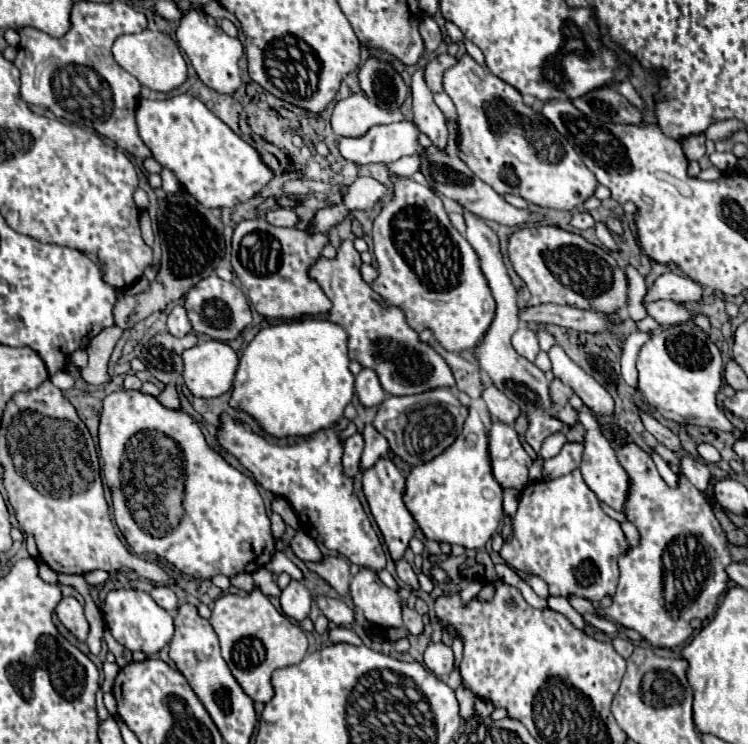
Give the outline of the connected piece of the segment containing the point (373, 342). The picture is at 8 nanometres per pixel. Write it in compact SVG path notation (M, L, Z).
M344 240L334 260L320 258L310 270L310 276L322 286L324 294L332 302L328 320L340 324L348 332L350 360L358 360L364 368L376 370L382 388L394 396L420 394L440 386L452 388L454 376L442 356L434 352L432 346L418 340L418 334L406 324L400 308L384 306L382 302L370 298L370 286L362 280L360 266L362 260L358 258L354 242Z

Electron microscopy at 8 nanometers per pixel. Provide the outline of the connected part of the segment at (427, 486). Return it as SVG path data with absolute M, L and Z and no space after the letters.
M470 408L464 430L448 450L434 460L412 468L406 478L404 502L428 540L478 550L498 530L504 516L502 486L492 476L486 428L474 408Z

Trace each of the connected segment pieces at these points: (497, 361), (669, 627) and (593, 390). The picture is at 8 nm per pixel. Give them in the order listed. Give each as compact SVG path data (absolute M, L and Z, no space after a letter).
M472 240L470 244L478 258L480 258L480 268L482 268L482 274L492 290L492 296L496 300L496 316L488 328L488 332L482 336L480 344L474 348L474 356L480 364L480 370L488 374L488 378L492 380L492 384L504 392L510 400L518 402L522 412L528 414L528 420L530 420L530 426L526 430L526 442L534 448L534 451L538 454L537 460L535 460L529 470L529 479L531 482L538 482L542 480L543 458L540 456L540 446L542 446L542 440L554 432L558 432L564 424L556 418L550 418L550 408L552 408L552 402L550 402L550 396L548 396L548 380L544 376L544 372L540 368L536 368L532 362L528 362L526 358L522 358L520 354L516 354L516 350L512 348L510 344L510 338L512 334L518 330L520 326L520 318L518 318L518 292L508 276L508 270L504 266L504 260L502 260L502 252L500 252L500 240Z
M600 424L600 432L612 444L616 444L616 448L614 448L616 458L630 478L628 496L626 496L622 512L626 514L626 520L632 522L640 532L638 546L630 546L618 558L620 582L618 582L616 594L612 598L612 606L606 608L606 616L616 620L624 628L636 630L644 642L648 642L656 648L682 646L692 634L690 622L694 618L704 620L704 618L714 616L720 596L728 590L730 578L726 574L726 566L732 562L732 558L728 552L724 532L720 528L720 522L712 514L706 498L696 488L692 488L692 484L688 484L686 476L680 474L678 488L670 488L658 474L652 458L634 442L624 440L624 432L620 430L618 424Z
M554 344L550 348L548 356L552 360L554 376L560 378L564 384L568 384L594 414L612 416L614 400L612 400L612 396L608 394L608 390L602 384L598 384L576 362L572 362L570 356L558 344Z

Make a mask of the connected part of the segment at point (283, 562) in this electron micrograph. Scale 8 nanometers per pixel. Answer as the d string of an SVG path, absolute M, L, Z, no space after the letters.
M276 552L274 556L272 556L272 570L276 572L276 574L280 574L280 572L288 572L294 580L300 580L302 582L302 578L304 578L304 574L300 572L300 568L284 554L284 552Z

